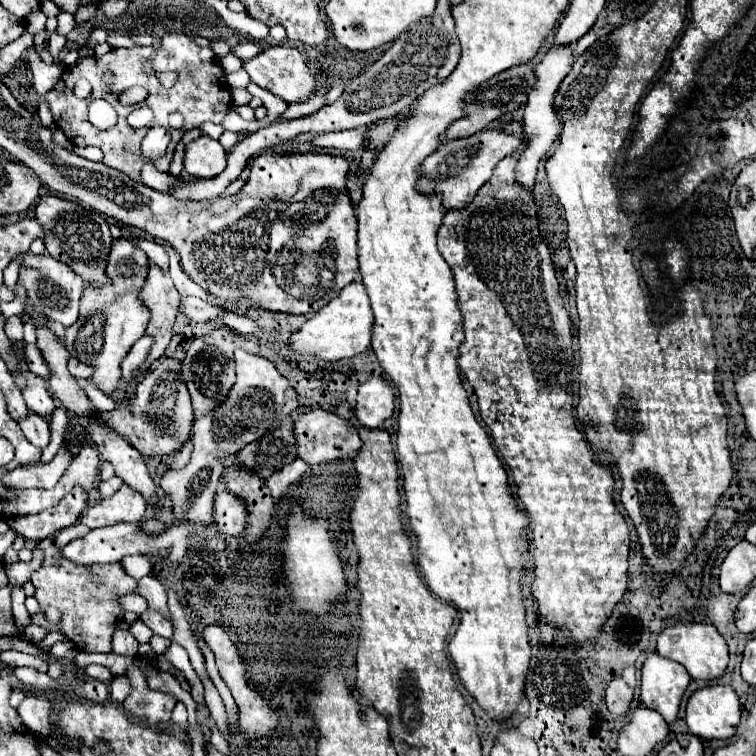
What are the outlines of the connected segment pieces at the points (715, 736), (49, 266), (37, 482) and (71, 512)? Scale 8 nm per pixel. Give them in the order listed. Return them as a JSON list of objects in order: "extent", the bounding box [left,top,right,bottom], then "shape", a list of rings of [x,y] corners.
[{"extent":[687,686,741,740],"shape":[[[709,686],[697,690],[687,702],[687,726],[703,740],[727,740],[741,720],[739,696],[731,686]]]},{"extent":[19,252,85,326],"shape":[[[31,252],[25,256],[19,274],[21,274],[23,286],[27,290],[27,298],[35,306],[35,310],[39,310],[49,320],[59,322],[63,326],[71,326],[71,324],[77,322],[77,318],[79,318],[79,300],[81,300],[81,294],[85,290],[85,284],[83,284],[79,274],[71,272],[71,268],[59,264],[59,260],[53,260],[49,254],[35,256]]]},{"extent":[1,448,71,488],"shape":[[[61,448],[57,456],[49,464],[35,464],[35,466],[17,466],[15,470],[7,472],[5,478],[1,480],[3,486],[13,486],[13,488],[53,488],[61,474],[67,470],[71,458],[67,452]]]},{"extent":[7,486,89,542],"shape":[[[75,486],[55,508],[43,510],[39,516],[15,516],[7,520],[7,524],[9,528],[17,530],[23,538],[41,542],[53,536],[57,530],[73,526],[87,508],[87,504],[89,504],[89,494],[83,488]]]}]

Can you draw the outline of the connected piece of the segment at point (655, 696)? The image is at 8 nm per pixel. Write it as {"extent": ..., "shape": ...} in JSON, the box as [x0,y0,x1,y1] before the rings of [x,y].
{"extent":[641,652,691,724],"shape":[[[653,652],[643,664],[641,702],[647,708],[657,710],[665,722],[673,724],[689,682],[691,676],[679,662],[667,660]]]}

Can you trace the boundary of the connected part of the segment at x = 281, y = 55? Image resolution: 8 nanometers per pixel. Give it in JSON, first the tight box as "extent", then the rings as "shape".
{"extent":[243,46,315,104],"shape":[[[269,46],[269,48],[261,50],[255,58],[243,62],[243,70],[249,74],[251,82],[273,92],[287,104],[307,102],[309,96],[315,92],[315,78],[311,76],[303,56],[299,54],[299,50],[289,48],[289,46]]]}

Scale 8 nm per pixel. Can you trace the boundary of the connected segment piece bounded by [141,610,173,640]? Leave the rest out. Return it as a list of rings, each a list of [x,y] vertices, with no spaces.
[[[145,610],[143,614],[141,614],[141,620],[143,620],[143,624],[145,626],[149,626],[155,634],[159,634],[159,636],[163,636],[163,638],[173,638],[173,626],[171,626],[171,622],[169,620],[165,620],[159,612],[155,612],[155,610]]]

